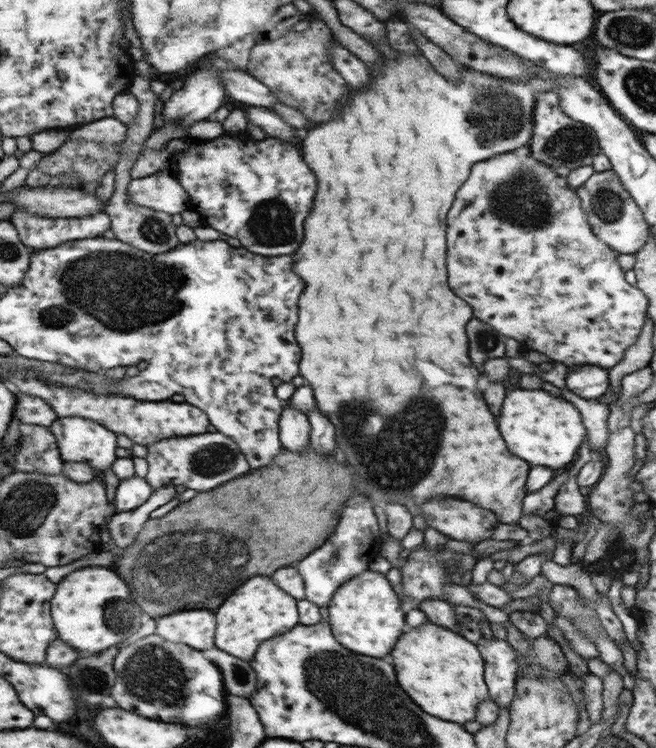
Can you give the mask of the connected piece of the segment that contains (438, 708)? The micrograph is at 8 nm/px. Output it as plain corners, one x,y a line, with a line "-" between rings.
427,621
419,628
409,628
407,636
399,640
399,648
391,652
391,658
395,660
395,668
399,668
399,684
411,692
411,700
415,700
423,712
439,716
439,720
451,720
460,725
471,722
475,720
477,704
490,698
482,653
477,652
466,637
443,626
433,626

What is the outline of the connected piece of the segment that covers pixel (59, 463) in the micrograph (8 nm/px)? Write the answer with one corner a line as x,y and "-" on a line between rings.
23,424
23,452
15,452
11,465
17,471
39,472
39,474
64,474
63,460
57,438
41,426
35,424

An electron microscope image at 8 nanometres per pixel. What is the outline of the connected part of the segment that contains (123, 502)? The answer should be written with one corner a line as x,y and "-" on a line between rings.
133,476
120,479
114,485
113,502
117,512
135,511
153,496
154,488
146,477

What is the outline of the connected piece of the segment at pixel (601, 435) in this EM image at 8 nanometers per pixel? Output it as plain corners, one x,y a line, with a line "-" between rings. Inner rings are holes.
566,388
559,389
562,398
571,400
579,412
583,412
583,424
587,424
587,438
589,438
589,450
603,453
607,446
607,416
609,414
608,404
598,402
597,399
585,400

